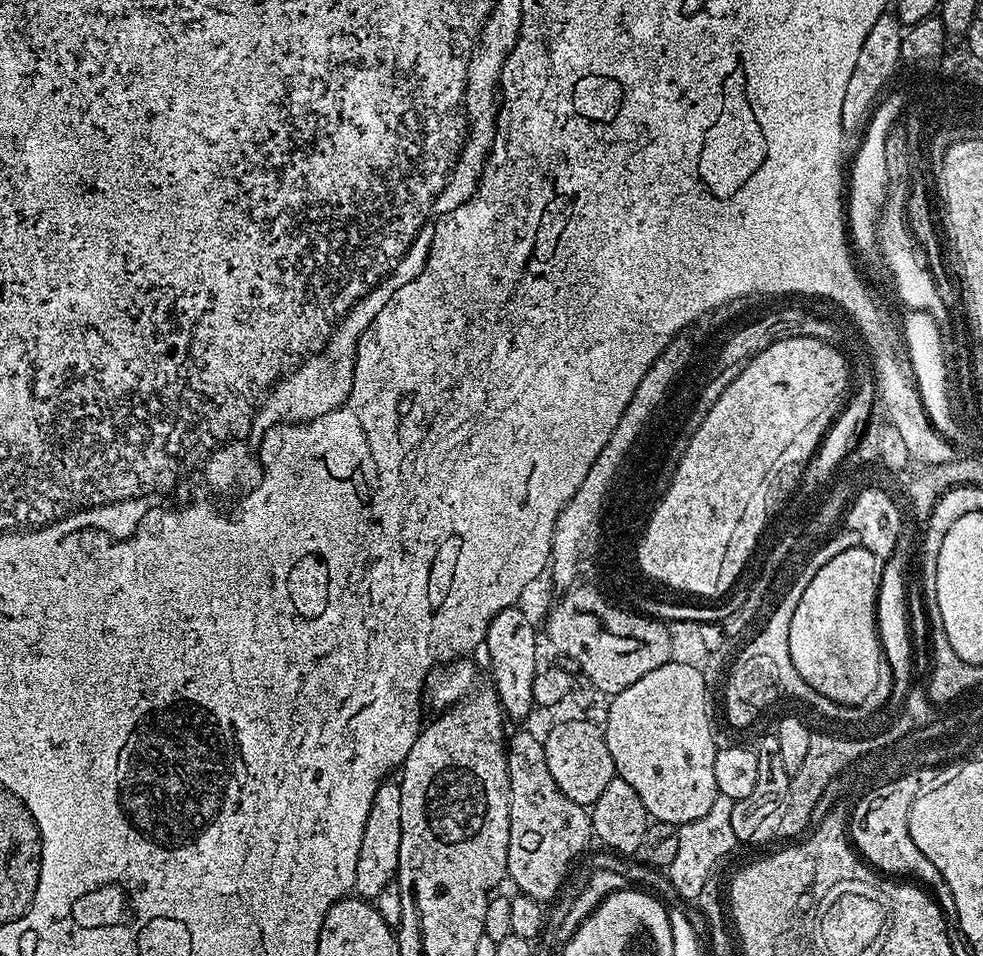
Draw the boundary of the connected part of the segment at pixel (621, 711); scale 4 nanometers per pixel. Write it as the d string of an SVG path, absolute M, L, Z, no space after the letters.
M669 662L658 666L658 670L650 670L650 674L638 678L638 682L634 682L634 686L611 697L612 705L608 708L608 724L603 725L606 746L610 750L610 758L616 767L616 775L622 777L626 782L630 782L630 786L634 786L634 790L638 790L638 798L642 798L642 806L646 806L652 820L670 822L677 826L694 822L695 819L702 818L710 810L710 806L713 805L718 795L714 782L714 754L718 747L718 741L716 741L715 734L712 733L712 720L708 717L708 684L704 681L704 676L705 673L699 668Z

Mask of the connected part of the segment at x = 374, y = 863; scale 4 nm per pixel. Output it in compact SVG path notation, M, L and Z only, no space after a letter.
M389 778L378 786L370 812L366 814L366 828L362 830L362 846L358 849L358 866L354 874L354 892L361 900L375 901L387 884L397 879L398 850L402 846L402 794L399 783Z

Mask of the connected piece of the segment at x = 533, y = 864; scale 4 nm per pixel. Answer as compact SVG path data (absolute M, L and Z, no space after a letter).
M516 732L507 737L506 751L508 754L508 805L510 806L510 842L508 843L508 870L506 873L509 881L516 883L515 891L521 896L528 896L539 902L552 900L560 892L560 887L564 884L564 879L568 876L568 867L583 854L588 848L588 843L593 843L592 835L592 817L589 809L585 805L574 802L570 798L566 798L566 794L562 794L562 790L558 790L558 782L554 782L554 774L550 774L550 766L546 766L546 750L544 749L543 739L532 732Z

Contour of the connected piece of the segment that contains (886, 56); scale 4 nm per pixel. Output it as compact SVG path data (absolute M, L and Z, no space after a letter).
M885 14L878 18L878 22L874 22L874 26L870 26L870 34L866 34L866 42L862 42L858 62L854 62L854 74L850 74L850 83L846 85L846 94L842 97L842 134L849 149L859 147L873 109L889 87L890 81L897 75L903 37L900 21L895 15Z

